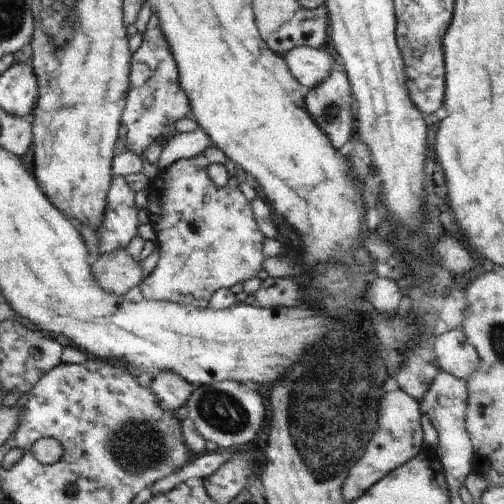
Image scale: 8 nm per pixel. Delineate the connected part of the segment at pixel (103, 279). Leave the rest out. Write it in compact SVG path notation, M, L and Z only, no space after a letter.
M125 248L93 259L91 267L100 288L116 296L124 296L128 290L139 286L144 278L141 262Z

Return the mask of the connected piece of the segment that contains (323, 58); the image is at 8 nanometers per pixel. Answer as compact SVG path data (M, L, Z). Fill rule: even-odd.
M301 46L286 52L283 58L292 76L301 84L302 89L316 88L322 80L330 76L332 66L336 64L334 58L325 48L310 48Z

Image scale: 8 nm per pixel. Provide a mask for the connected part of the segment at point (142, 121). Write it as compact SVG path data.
M152 14L146 30L142 33L141 46L136 52L131 53L129 78L125 109L120 124L127 128L126 150L142 158L152 144L163 144L172 136L176 136L174 124L177 120L194 119L188 99L180 88L178 66L160 30L156 14Z

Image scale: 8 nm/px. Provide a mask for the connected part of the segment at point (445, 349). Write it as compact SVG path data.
M463 330L439 331L432 340L432 355L434 356L433 362L437 363L442 372L447 372L462 380L470 379L481 366L480 357L474 347L468 343Z

